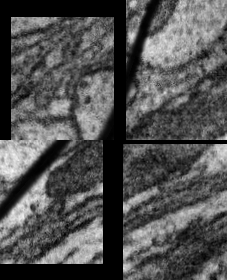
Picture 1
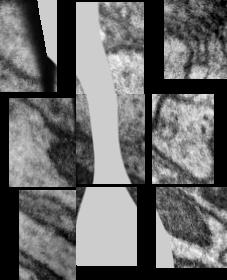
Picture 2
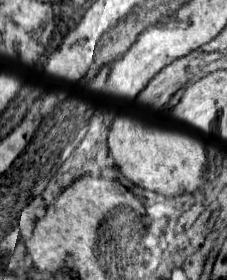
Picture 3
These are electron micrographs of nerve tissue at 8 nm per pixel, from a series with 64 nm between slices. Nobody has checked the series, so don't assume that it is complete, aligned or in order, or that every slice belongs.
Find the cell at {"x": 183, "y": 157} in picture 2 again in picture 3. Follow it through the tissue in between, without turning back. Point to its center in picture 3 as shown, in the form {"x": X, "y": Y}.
{"x": 211, "y": 124}

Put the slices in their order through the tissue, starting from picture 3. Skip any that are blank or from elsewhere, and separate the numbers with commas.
3, 1, 2

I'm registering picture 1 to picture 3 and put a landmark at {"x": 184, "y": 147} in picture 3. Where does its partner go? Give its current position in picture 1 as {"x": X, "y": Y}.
{"x": 96, "y": 108}

